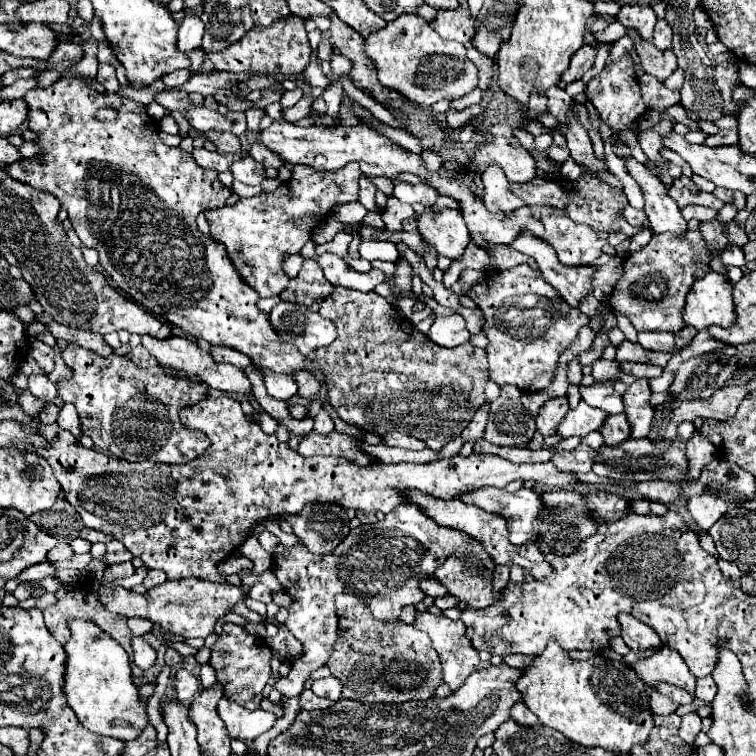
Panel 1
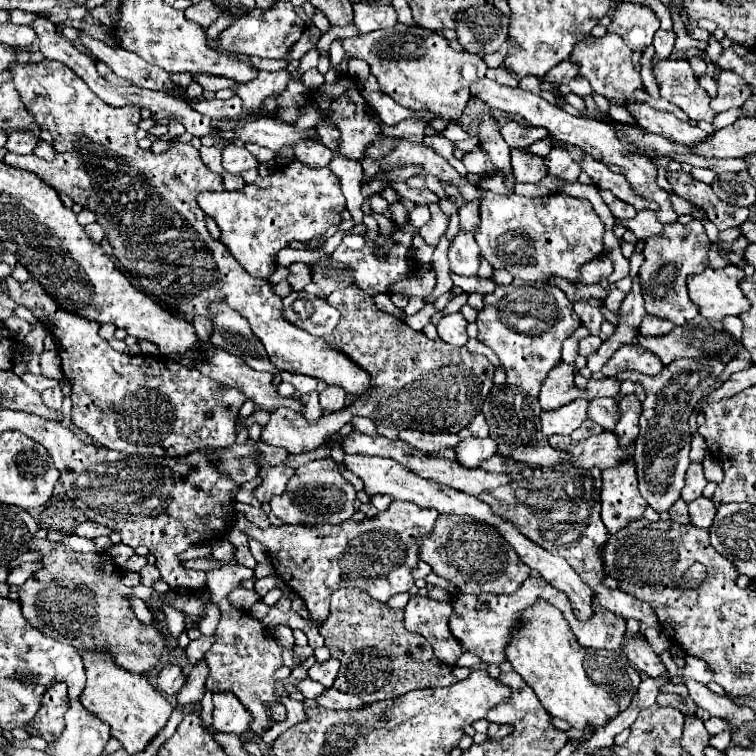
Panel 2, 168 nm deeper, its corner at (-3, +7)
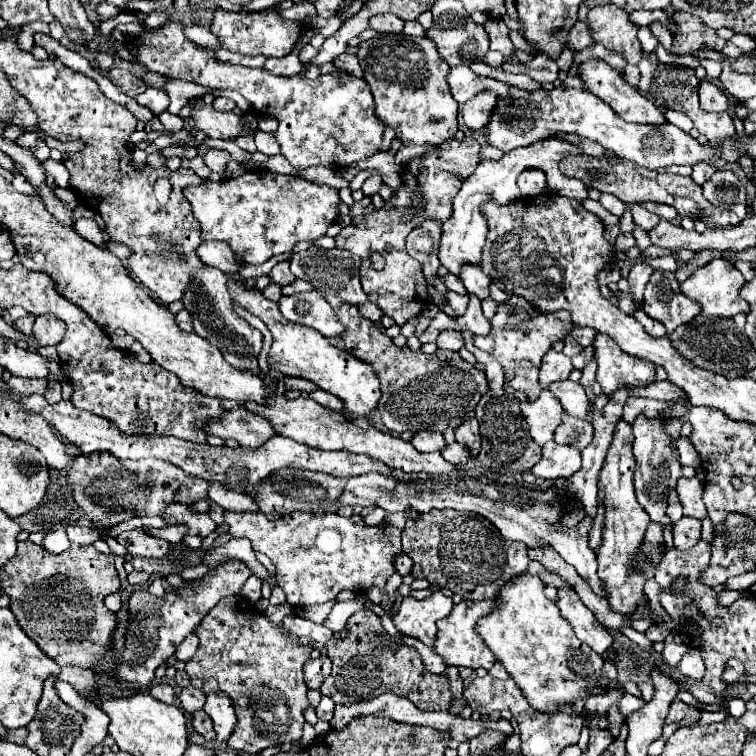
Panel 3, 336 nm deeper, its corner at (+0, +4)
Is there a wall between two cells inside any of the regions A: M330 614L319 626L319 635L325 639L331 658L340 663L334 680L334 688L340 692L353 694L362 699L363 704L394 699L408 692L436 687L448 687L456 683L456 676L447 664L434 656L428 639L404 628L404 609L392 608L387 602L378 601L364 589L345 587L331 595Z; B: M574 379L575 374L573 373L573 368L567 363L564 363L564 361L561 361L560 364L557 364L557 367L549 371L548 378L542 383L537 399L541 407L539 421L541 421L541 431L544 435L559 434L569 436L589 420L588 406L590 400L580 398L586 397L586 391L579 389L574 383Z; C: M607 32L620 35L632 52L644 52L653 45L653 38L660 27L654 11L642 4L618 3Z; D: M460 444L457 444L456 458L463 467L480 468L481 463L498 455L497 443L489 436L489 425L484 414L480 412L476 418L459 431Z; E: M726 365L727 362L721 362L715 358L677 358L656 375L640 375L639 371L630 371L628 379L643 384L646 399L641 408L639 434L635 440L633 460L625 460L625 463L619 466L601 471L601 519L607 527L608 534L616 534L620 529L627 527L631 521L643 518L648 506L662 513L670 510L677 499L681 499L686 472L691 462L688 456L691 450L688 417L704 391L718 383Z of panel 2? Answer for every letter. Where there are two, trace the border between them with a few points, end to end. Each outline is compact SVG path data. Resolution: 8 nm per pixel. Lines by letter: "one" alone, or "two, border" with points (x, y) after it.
A: one
B: two, border (580, 398), (576, 398), (564, 406), (559, 406), (553, 410), (541, 411)
C: one
D: two, border (488, 436), (470, 436), (461, 440)
E: two, border (633, 459), (638, 490), (648, 505)

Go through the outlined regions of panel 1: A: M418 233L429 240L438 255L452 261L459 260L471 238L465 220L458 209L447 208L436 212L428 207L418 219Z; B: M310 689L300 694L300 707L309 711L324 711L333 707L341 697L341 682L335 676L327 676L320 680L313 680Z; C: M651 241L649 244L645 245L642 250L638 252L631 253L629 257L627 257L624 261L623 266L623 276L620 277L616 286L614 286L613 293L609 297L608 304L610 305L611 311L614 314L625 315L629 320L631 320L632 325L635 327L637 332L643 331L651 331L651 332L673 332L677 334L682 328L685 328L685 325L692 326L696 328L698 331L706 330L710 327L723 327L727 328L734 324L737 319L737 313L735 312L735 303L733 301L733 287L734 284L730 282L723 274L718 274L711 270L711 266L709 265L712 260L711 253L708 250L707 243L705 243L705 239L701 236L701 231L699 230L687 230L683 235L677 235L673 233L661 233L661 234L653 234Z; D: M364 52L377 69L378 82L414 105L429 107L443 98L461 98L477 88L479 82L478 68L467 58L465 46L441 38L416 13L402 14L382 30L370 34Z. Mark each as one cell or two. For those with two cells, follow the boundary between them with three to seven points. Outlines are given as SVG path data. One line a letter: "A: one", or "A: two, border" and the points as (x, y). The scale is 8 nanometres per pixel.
A: one
B: two, border (310, 690), (319, 696), (335, 701)
C: two, border (711, 270), (698, 278), (688, 289), (682, 310), (682, 318), (686, 323)
D: one

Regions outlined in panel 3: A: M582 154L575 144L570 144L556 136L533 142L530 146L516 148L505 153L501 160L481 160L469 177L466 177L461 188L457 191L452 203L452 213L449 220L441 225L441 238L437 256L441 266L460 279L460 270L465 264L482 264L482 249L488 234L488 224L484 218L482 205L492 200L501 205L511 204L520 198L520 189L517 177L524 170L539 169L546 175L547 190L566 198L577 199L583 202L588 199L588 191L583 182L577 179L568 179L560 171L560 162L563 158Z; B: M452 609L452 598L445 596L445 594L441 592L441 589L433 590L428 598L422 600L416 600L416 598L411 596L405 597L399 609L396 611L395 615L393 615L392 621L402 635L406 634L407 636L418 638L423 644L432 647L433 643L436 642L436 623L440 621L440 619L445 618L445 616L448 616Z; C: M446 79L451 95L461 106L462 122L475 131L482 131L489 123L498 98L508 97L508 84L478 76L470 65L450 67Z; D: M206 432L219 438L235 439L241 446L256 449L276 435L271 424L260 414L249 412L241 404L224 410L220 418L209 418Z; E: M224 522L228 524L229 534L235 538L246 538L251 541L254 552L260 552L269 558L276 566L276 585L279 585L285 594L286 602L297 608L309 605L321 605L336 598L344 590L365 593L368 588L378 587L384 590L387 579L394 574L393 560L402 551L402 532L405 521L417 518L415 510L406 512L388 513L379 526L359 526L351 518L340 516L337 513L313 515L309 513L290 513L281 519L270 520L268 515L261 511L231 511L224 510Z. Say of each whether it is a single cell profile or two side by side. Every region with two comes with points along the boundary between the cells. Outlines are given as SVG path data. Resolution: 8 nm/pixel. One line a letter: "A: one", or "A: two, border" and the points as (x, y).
A: one
B: one
C: two, border (498, 97), (488, 88), (477, 92), (461, 106)
D: one
E: one

